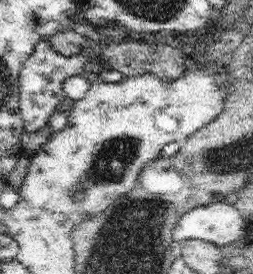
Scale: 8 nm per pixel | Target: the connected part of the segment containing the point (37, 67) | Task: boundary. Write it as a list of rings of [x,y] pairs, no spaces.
[[[116,24],[105,28],[95,27],[95,29],[104,35],[104,40],[101,42],[96,42],[96,40],[92,41],[91,50],[87,52],[80,52],[71,56],[62,55],[54,51],[50,42],[46,39],[39,41],[35,45],[32,55],[24,62],[23,68],[19,73],[19,110],[23,119],[24,132],[34,133],[34,131],[40,131],[42,127],[46,127],[50,117],[56,112],[56,107],[67,98],[64,90],[62,90],[64,81],[68,77],[72,77],[72,75],[81,75],[84,65],[86,65],[92,55],[98,56],[100,49],[104,45],[128,41],[131,36],[130,31],[124,29],[124,26],[118,26]]]

